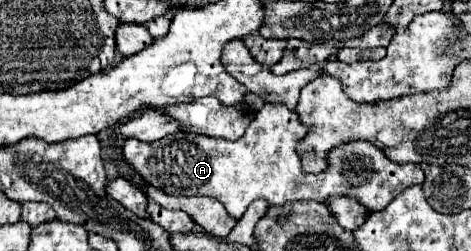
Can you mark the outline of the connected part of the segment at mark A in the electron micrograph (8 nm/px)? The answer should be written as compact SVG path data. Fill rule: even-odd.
M266 103L248 125L246 133L238 141L212 139L198 133L174 133L154 143L142 143L138 139L126 139L124 159L156 189L168 195L204 195L218 199L232 219L242 219L248 205L264 197L270 205L284 205L288 201L320 201L330 195L356 197L368 211L380 211L390 205L404 189L420 185L424 171L414 165L392 163L366 141L354 141L336 147L328 155L328 169L310 175L302 171L296 143L306 135L306 127L298 121L298 115L280 103Z

